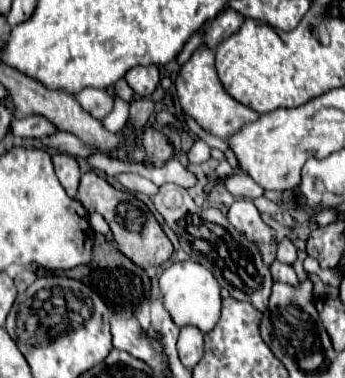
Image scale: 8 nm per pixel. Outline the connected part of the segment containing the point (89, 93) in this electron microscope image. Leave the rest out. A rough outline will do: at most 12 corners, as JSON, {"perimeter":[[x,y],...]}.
{"perimeter":[[84,88],[80,106],[98,120],[112,112],[112,96],[100,88]]}

